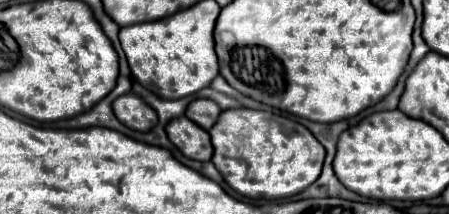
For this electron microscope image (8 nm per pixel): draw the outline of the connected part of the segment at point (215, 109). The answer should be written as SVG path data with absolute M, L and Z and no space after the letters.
M196 99L186 109L186 117L196 125L200 125L202 129L210 129L216 123L218 115L220 115L220 107L210 99Z

